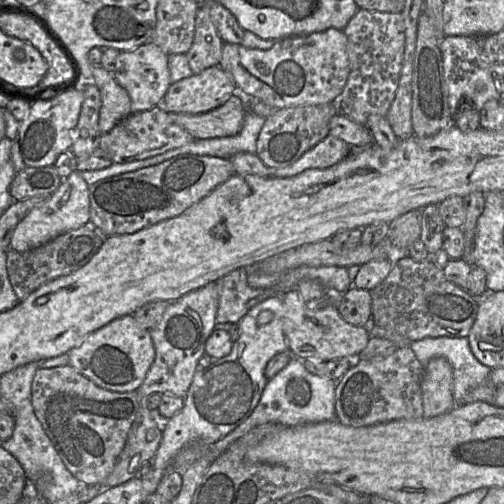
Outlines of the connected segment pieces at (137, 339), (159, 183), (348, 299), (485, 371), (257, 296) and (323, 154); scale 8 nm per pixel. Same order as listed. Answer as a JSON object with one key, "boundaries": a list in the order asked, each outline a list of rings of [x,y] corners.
{"boundaries":[[[[133,315],[111,321],[67,353],[70,366],[96,385],[114,392],[138,390],[155,359],[151,333],[139,326]]],[[[181,154],[154,166],[108,177],[89,185],[90,221],[106,236],[132,234],[179,216],[234,173],[228,158]]],[[[351,287],[343,294],[339,314],[349,324],[368,327],[371,324],[372,298],[370,291]]],[[[426,337],[410,342],[409,347],[423,367],[428,364],[430,359],[435,357],[443,357],[448,360],[453,371],[452,392],[456,405],[464,405],[476,401],[494,404],[498,386],[494,386],[489,379],[492,369],[476,359],[471,351],[468,337]]],[[[240,268],[232,271],[215,282],[219,295],[218,309],[216,314],[217,323],[239,323],[241,319],[249,312],[249,310],[260,302],[272,296],[282,296],[276,294],[272,288],[252,288],[248,285],[247,279],[248,269]]],[[[329,134],[293,164],[283,168],[272,168],[272,173],[274,177],[291,177],[310,168],[328,168],[351,153],[352,147],[347,142]]]]}

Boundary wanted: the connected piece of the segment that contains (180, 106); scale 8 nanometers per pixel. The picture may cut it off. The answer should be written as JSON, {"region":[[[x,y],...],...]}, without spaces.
{"region":[[[220,65],[172,83],[161,105],[169,113],[200,114],[223,104],[237,85]]]}

